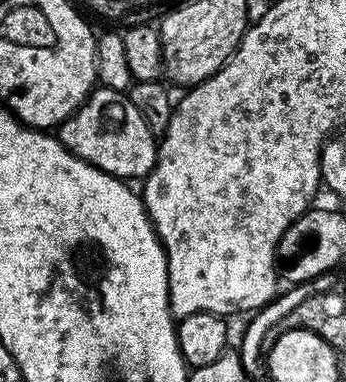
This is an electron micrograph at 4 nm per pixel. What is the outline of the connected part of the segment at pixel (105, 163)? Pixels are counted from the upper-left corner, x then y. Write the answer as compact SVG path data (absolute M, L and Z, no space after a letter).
M95 87L90 92L90 96L86 98L85 103L67 121L63 121L61 125L57 126L56 136L70 153L76 154L88 164L95 165L97 169L113 177L145 179L158 158L158 141L149 129L145 114L130 102L125 92L105 87Z

